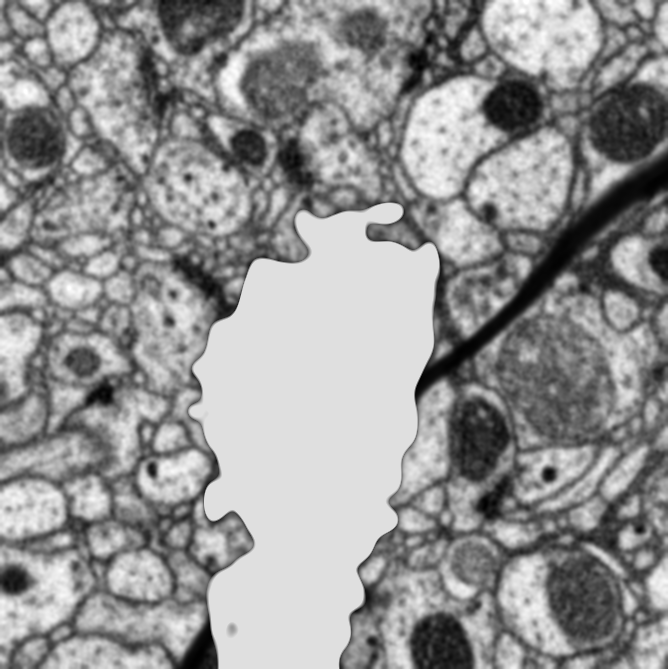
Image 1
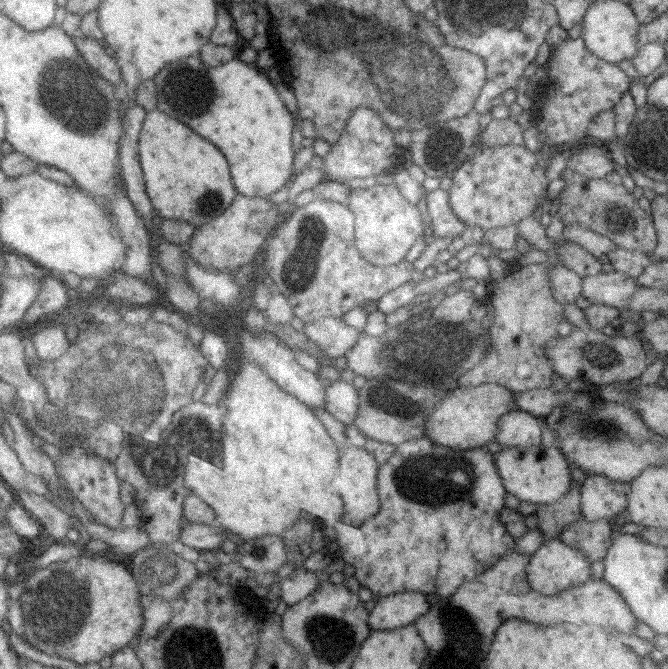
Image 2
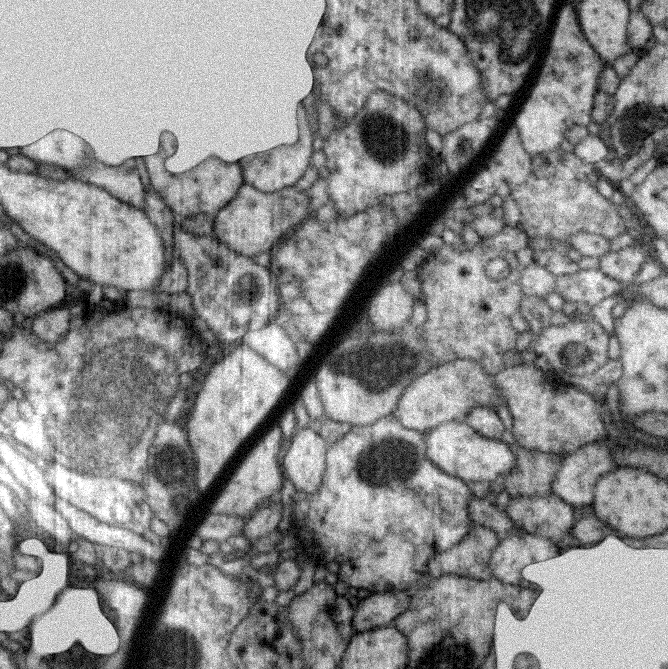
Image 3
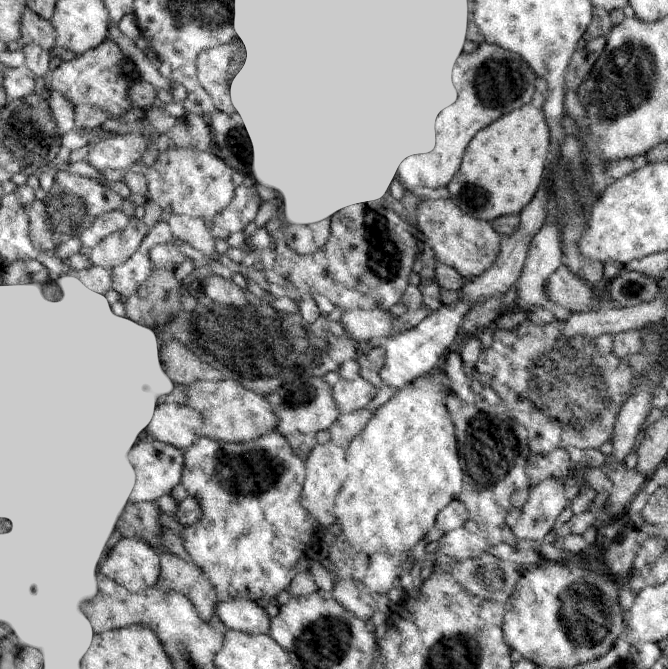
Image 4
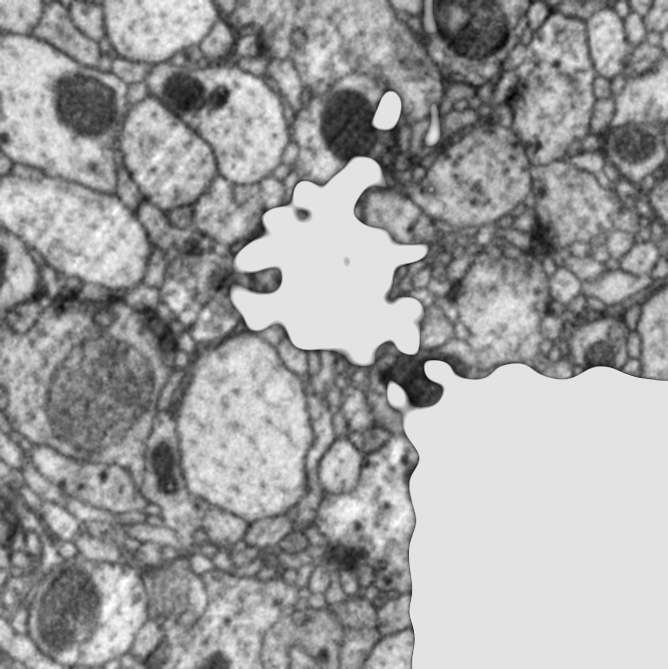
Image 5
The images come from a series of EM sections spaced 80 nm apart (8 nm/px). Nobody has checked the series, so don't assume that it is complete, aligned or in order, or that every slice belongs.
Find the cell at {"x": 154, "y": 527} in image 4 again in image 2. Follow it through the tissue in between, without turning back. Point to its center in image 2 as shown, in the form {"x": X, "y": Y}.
{"x": 553, "y": 518}

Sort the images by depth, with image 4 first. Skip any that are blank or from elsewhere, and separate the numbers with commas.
4, 2, 1, 3, 5

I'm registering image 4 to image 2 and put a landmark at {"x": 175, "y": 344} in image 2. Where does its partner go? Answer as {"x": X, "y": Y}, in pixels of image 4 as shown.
{"x": 510, "y": 338}

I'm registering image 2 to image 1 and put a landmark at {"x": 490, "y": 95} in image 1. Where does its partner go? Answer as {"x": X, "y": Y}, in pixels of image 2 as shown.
{"x": 213, "y": 84}

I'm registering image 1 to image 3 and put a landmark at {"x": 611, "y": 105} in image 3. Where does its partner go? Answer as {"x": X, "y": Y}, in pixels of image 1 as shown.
{"x": 64, "y": 119}

